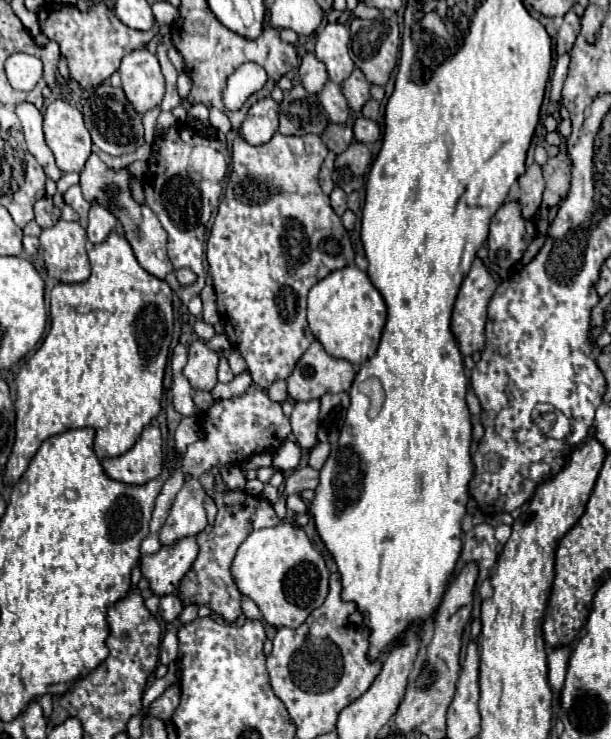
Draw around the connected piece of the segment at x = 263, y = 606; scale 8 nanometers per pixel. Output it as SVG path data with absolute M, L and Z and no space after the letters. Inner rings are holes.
M290 521L252 531L234 557L232 575L240 593L248 595L274 627L302 625L328 593L328 569L322 553L312 547L304 529Z

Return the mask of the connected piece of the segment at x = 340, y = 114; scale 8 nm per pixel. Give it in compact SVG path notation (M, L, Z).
M328 81L322 87L322 91L318 93L318 99L320 99L324 111L330 115L330 121L334 121L334 123L346 123L346 119L350 115L350 109L348 109L346 97L342 95L342 85Z

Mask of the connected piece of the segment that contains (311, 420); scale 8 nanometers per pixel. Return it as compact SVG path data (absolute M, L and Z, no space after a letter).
M300 401L294 405L294 411L290 415L292 433L296 435L296 443L302 449L312 449L318 443L316 431L318 431L318 413L320 413L320 401Z

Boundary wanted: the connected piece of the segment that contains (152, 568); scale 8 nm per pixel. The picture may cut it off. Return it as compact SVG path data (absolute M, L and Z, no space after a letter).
M196 535L180 539L180 543L174 543L172 547L162 547L158 553L142 557L142 575L150 581L150 589L164 597L176 591L180 579L186 575L188 567L192 567L196 555Z

